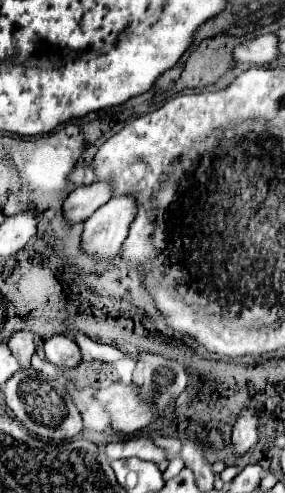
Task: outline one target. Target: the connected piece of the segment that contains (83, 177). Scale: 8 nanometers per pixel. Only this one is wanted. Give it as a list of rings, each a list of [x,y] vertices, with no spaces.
[[[76,167],[72,173],[70,173],[70,183],[72,187],[80,187],[80,185],[90,185],[92,183],[92,169],[86,167]]]

